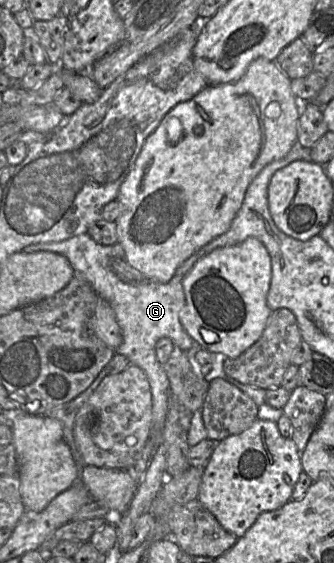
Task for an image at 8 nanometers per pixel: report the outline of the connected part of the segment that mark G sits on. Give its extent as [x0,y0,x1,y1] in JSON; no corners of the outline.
[23,234,204,448]

